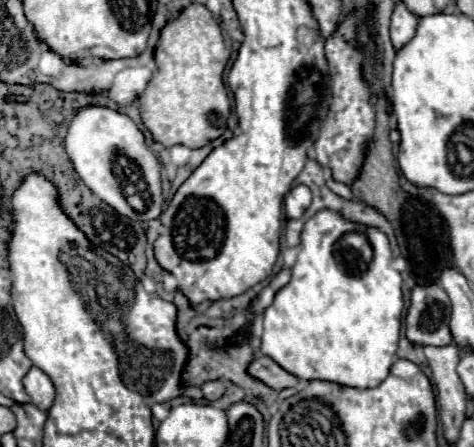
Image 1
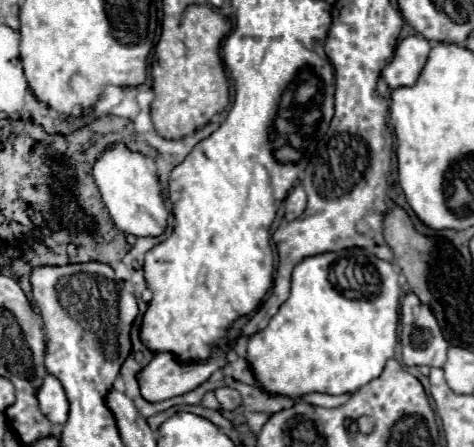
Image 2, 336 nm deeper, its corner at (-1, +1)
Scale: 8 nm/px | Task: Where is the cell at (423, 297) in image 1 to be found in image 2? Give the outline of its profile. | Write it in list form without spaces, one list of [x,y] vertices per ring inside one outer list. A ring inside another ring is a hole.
[[[408,292],[402,300],[402,360],[406,366],[438,366],[446,364],[448,342],[442,336],[432,310],[418,300],[414,292]]]

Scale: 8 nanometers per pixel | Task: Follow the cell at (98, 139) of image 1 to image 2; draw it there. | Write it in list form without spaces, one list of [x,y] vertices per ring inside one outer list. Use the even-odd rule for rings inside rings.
[[[114,142],[96,158],[92,166],[92,176],[114,224],[122,232],[132,236],[160,236],[164,232],[168,210],[164,208],[160,182],[150,158],[130,150],[124,142]]]

